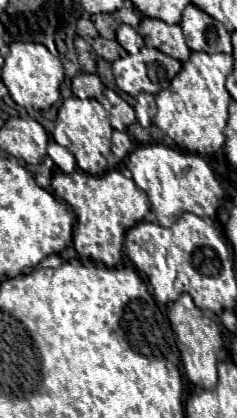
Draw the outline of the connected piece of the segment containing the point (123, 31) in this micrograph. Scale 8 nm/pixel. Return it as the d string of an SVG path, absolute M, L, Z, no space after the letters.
M122 24L122 26L118 28L118 32L116 32L116 40L118 40L120 46L122 46L126 52L130 52L130 54L140 52L140 48L144 46L142 36L140 36L132 26L126 26L126 24Z

